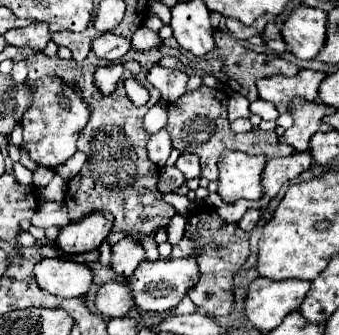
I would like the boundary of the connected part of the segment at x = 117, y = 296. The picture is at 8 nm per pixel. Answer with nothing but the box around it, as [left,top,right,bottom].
[96,281,134,319]

